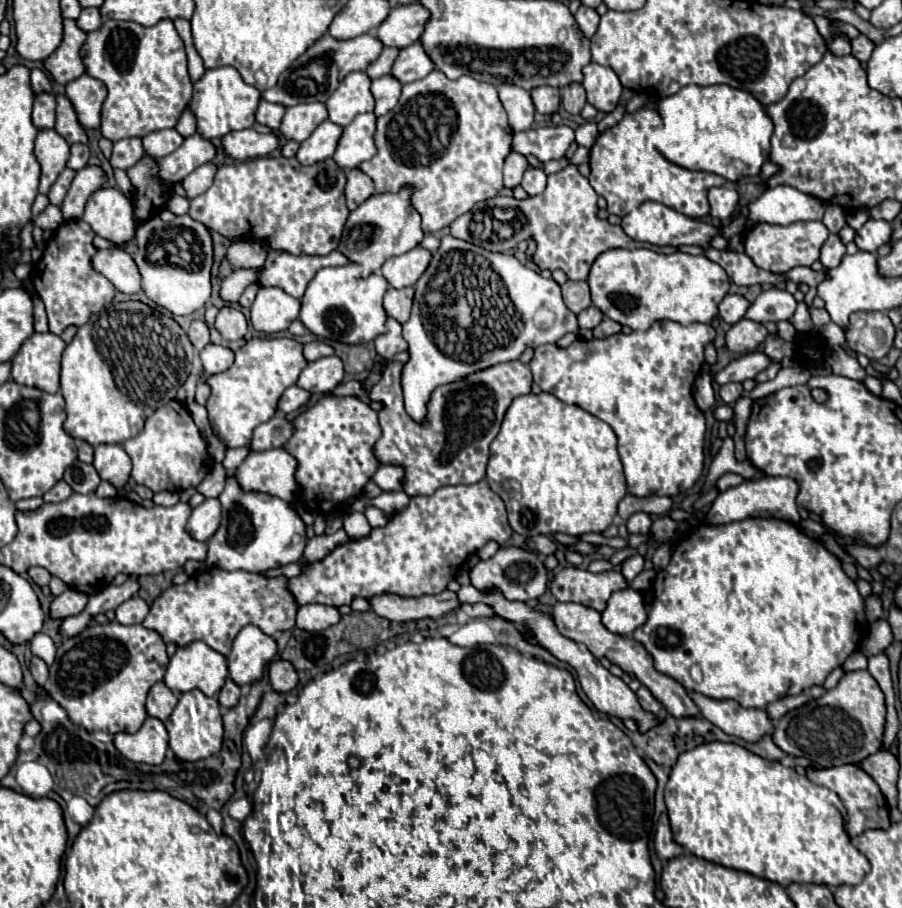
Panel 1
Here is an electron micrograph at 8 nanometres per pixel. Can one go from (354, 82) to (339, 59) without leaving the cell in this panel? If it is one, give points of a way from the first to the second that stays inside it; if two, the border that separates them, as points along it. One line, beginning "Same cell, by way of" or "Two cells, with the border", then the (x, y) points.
Two cells, with the border (325, 103), (349, 73), (357, 71), (366, 72)

